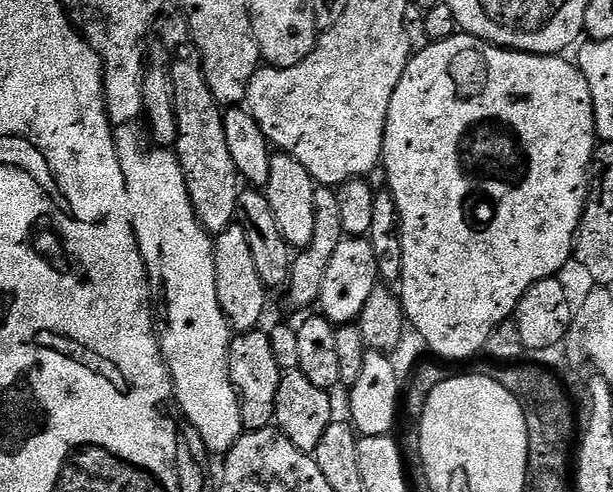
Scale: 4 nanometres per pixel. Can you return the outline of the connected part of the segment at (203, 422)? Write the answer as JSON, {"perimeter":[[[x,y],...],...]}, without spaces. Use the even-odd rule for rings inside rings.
{"perimeter":[[[134,123],[121,124],[114,129],[115,133],[115,149],[117,150],[117,158],[121,162],[121,174],[125,174],[125,186],[129,194],[129,210],[131,211],[131,221],[133,222],[133,230],[135,237],[139,243],[141,250],[141,258],[147,267],[147,275],[154,287],[163,295],[163,320],[161,316],[161,327],[158,329],[157,335],[159,338],[159,349],[163,352],[163,358],[167,361],[167,369],[171,375],[171,384],[175,388],[173,397],[174,403],[179,403],[179,408],[183,411],[183,416],[189,423],[195,427],[195,432],[199,435],[199,440],[211,452],[219,452],[219,454],[226,454],[233,445],[242,438],[245,431],[243,426],[243,419],[241,418],[241,406],[239,405],[239,393],[235,391],[231,375],[229,374],[229,366],[227,365],[227,355],[231,349],[231,342],[233,339],[233,329],[227,323],[227,316],[221,310],[221,302],[217,302],[217,270],[215,269],[215,241],[212,233],[206,232],[199,224],[197,214],[191,205],[189,198],[189,190],[185,186],[185,174],[181,170],[179,160],[176,158],[174,151],[168,150],[166,147],[152,146],[143,141],[141,133],[135,129]]]}

